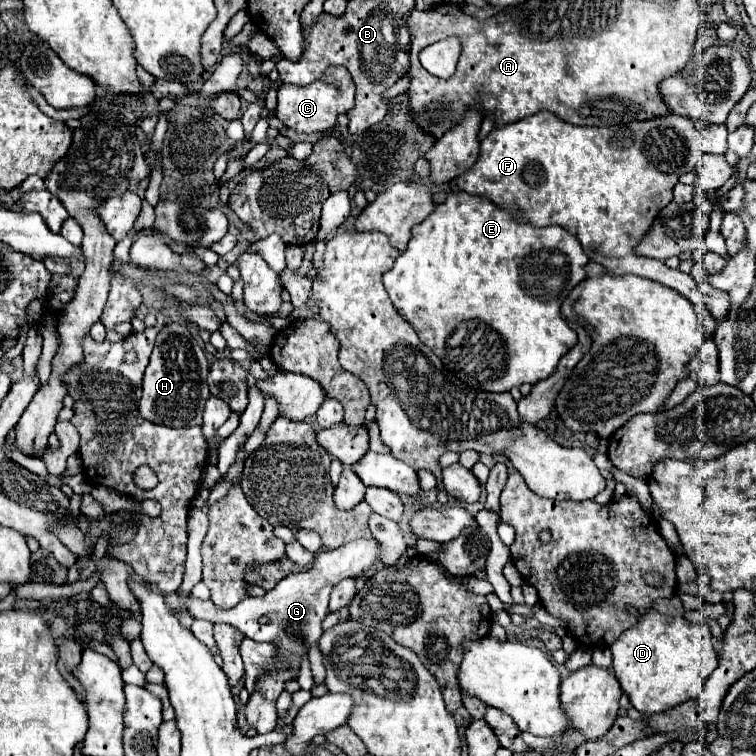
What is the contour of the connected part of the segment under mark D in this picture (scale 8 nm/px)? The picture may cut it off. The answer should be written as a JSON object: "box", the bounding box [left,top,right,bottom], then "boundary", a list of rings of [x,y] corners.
{"box":[610,610,718,716],"boundary":[[[650,610],[648,614],[644,614],[640,618],[640,622],[634,628],[622,632],[622,636],[610,646],[610,650],[614,656],[612,670],[614,670],[616,678],[620,680],[622,690],[628,694],[630,704],[638,712],[648,714],[648,716],[674,708],[686,700],[698,698],[698,694],[704,688],[704,682],[718,666],[718,656],[712,648],[712,634],[710,634],[708,624],[694,624],[680,616],[660,614],[658,610]]]}

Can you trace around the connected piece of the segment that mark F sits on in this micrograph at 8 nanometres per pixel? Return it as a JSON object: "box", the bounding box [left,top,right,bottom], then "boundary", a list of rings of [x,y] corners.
{"box":[456,112,730,323],"boundary":[[[536,112],[534,116],[522,118],[518,122],[494,128],[480,146],[480,156],[476,164],[456,178],[456,186],[464,192],[486,196],[500,206],[516,206],[524,210],[524,218],[536,226],[558,224],[576,236],[592,262],[602,264],[612,274],[636,274],[642,278],[656,280],[682,296],[692,304],[705,304],[717,323],[730,314],[730,296],[710,284],[700,284],[692,274],[680,270],[670,270],[664,262],[652,258],[640,258],[634,254],[634,246],[648,232],[652,220],[672,200],[672,186],[678,176],[698,166],[702,156],[700,132],[694,122],[682,116],[654,118],[646,122],[632,122],[628,130],[622,126],[586,128],[574,126],[552,112]]]}

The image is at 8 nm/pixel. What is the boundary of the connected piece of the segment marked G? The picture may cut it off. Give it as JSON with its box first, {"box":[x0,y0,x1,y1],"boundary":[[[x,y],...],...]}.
{"box":[166,540,382,684],"boundary":[[[354,540],[346,546],[334,548],[334,550],[322,550],[314,556],[310,568],[292,572],[290,576],[282,578],[270,592],[266,592],[264,598],[244,598],[238,606],[232,610],[218,610],[212,602],[202,602],[196,598],[180,600],[176,594],[166,594],[166,602],[174,612],[180,612],[182,608],[188,608],[192,616],[210,620],[210,622],[226,622],[236,628],[240,628],[248,638],[256,642],[278,642],[278,632],[290,632],[294,638],[304,642],[314,674],[314,682],[322,684],[326,670],[322,666],[322,652],[318,650],[318,642],[322,636],[322,620],[326,618],[326,600],[334,584],[338,584],[344,578],[364,578],[370,576],[382,562],[382,544],[378,540]]]}

